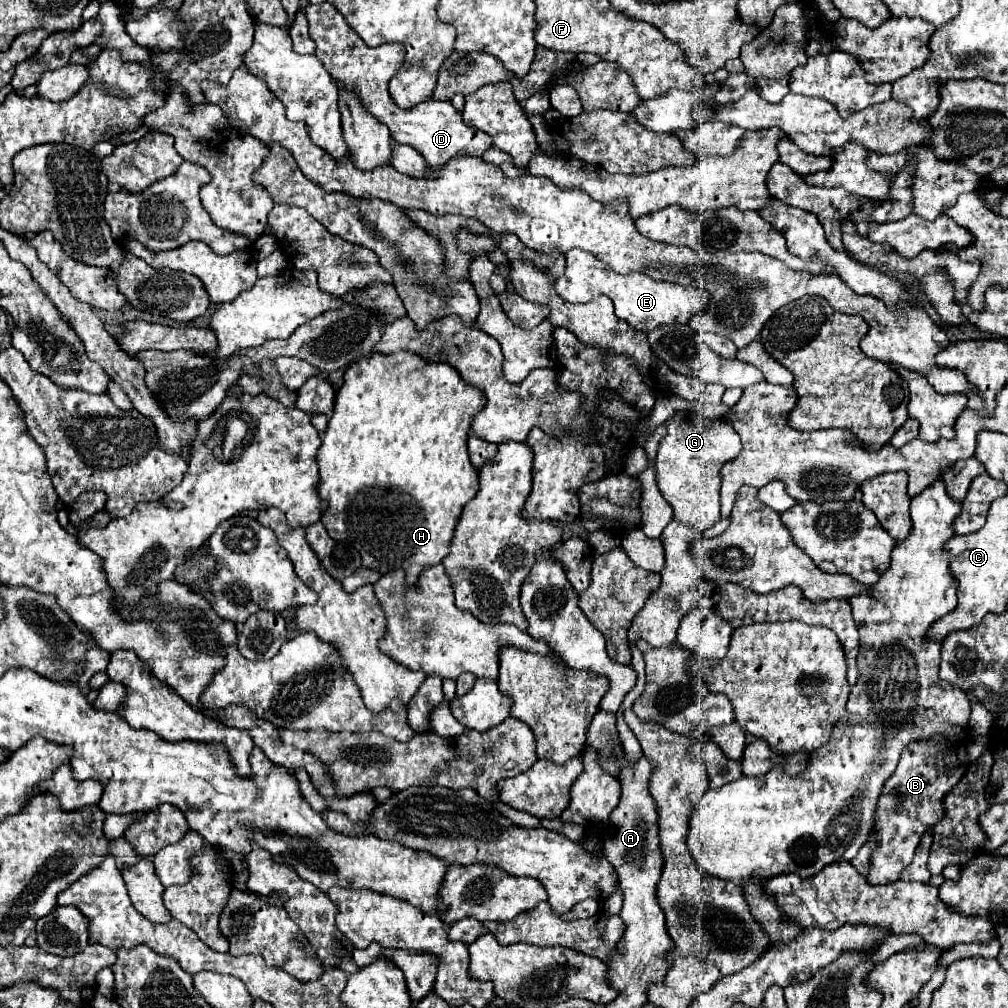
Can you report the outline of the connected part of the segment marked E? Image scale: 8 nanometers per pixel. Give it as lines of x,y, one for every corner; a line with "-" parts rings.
573,248
565,254
567,266
565,274
561,278
555,278
555,290
569,302
589,302
601,294
609,296
615,304
617,318
625,320
633,328
641,332
651,332
661,324
685,324
695,314
699,314
705,308
705,302
709,300
707,292
695,286
681,286
673,282
661,282
653,280
651,276
645,276
643,272
629,272
619,274
613,272
613,268
607,268
607,264
601,264
597,256
591,252
585,252
581,248

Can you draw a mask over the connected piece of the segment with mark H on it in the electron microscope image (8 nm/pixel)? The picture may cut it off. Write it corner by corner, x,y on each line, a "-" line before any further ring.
395,352
393,356
373,354
369,360
363,358
363,360
355,362
353,366
349,366
347,372
345,372
345,382
337,390
333,416
327,424
327,430
323,434
323,442
321,442
319,452
317,452
317,464
319,464
319,476
321,476
317,492
319,492
319,498
327,502
327,508
323,508
323,514
321,514
321,522
329,530
329,536
333,536
333,540
353,542
357,552
361,554
361,560
363,560
365,568
379,570
381,574
389,574
389,572
401,568
401,570
405,570
405,588
415,586
419,574
425,568
439,564
447,556
449,542
453,538
453,532
455,532
457,520
461,516
461,510
477,494
477,488
479,488
477,468
469,462
467,438
469,438
469,432
471,432
471,418
483,406
485,406
483,394
477,388
467,386
461,380
461,376
457,374
455,368
451,368
449,364
427,364
419,356
413,356
411,352

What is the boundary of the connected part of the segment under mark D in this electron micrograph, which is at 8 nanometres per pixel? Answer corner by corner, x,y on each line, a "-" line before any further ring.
329,2
309,4
307,20
309,20
309,36
317,44
315,56
323,62
331,78
343,82
347,90
353,90
359,96
363,108
389,128
391,138
399,144
413,146
429,166
433,168
445,166
449,160
457,158
459,154
481,156
487,148
491,148
491,138
481,130
467,128
463,124
461,114
453,108
451,102
427,100
411,110
401,110
399,106
395,106
393,100
389,100
387,84
391,76
401,68
405,58
405,48
401,44
385,44
377,48
367,46
349,28
349,24
343,20
339,10

